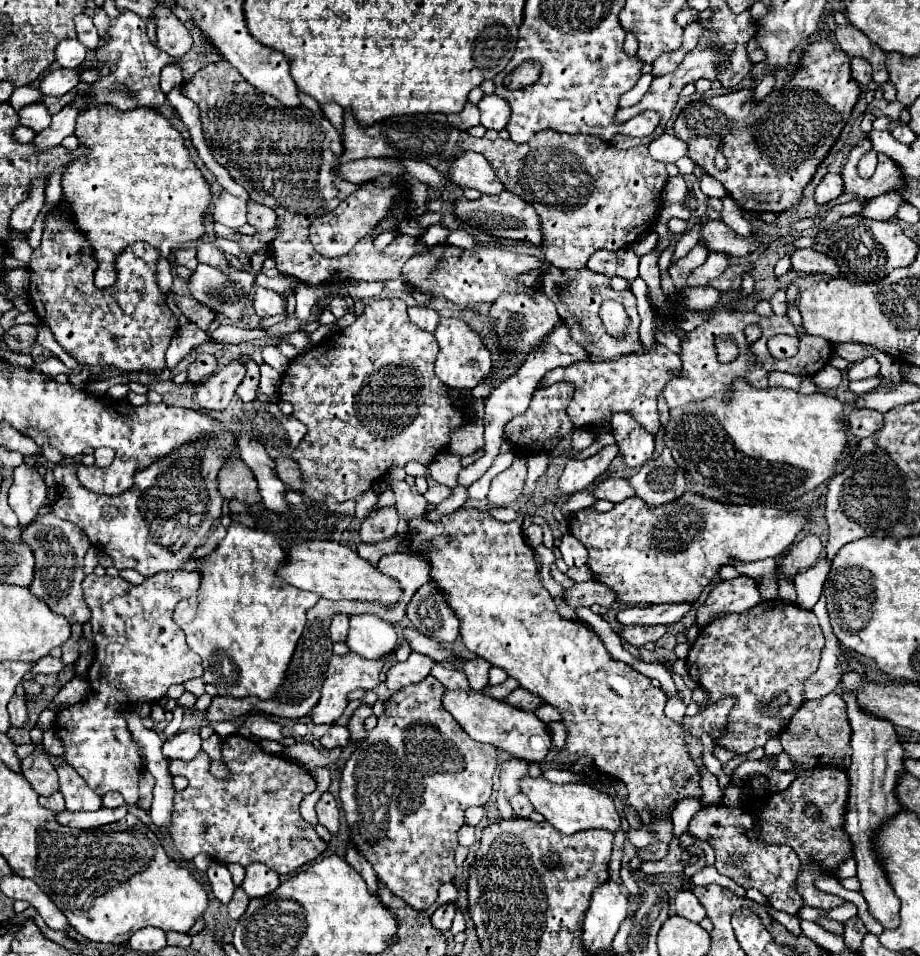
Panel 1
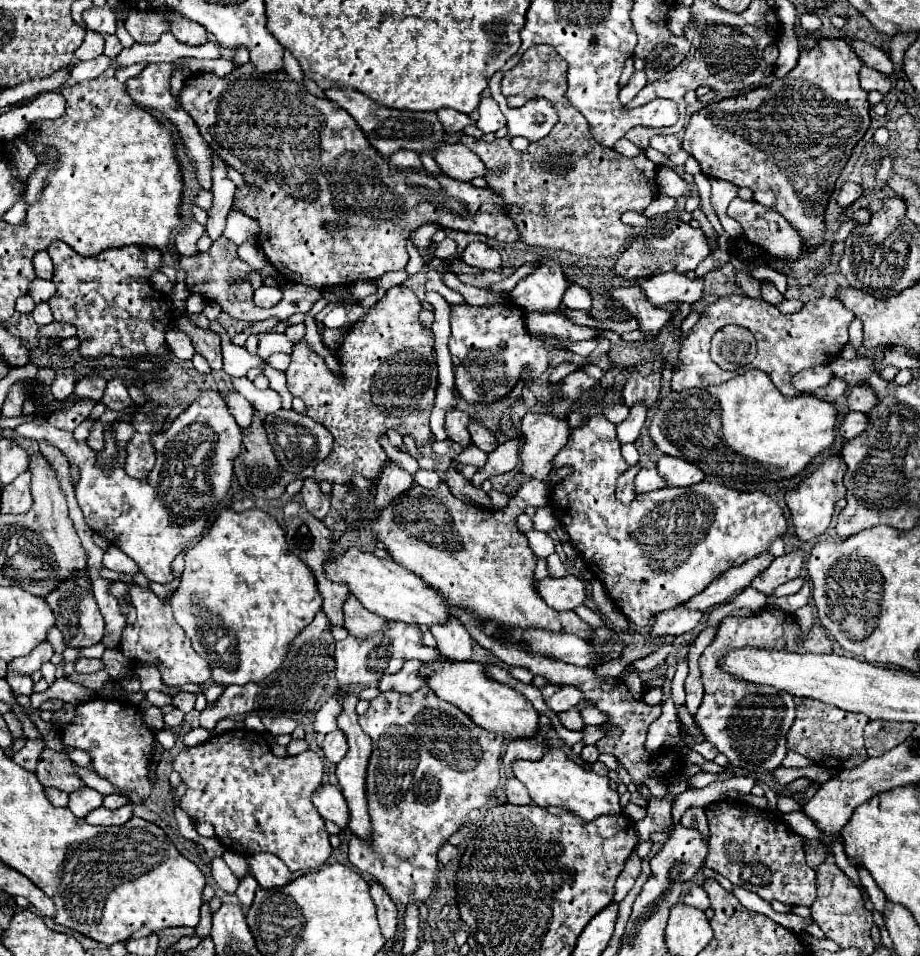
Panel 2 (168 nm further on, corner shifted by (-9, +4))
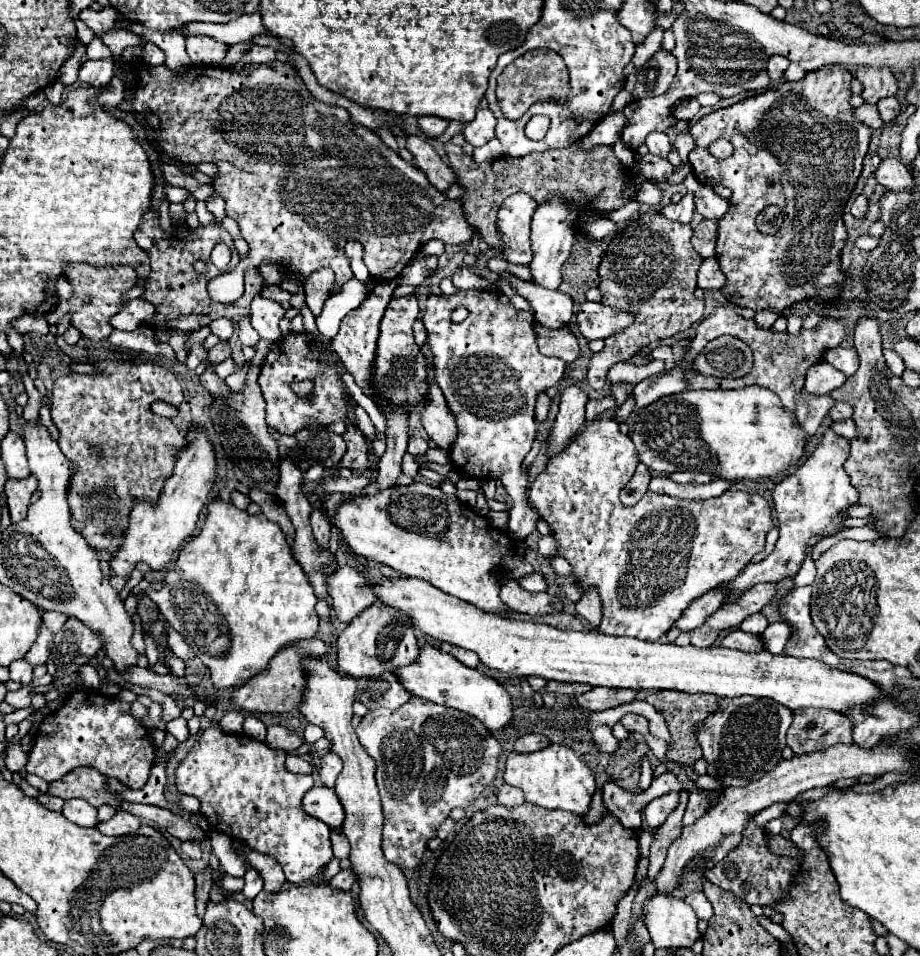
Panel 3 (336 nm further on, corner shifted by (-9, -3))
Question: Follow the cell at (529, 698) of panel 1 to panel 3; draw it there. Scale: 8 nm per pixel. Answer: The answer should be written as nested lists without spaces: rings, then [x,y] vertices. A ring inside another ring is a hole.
[[[592,687],[592,691],[574,695],[572,703],[586,709],[586,711],[602,711],[610,709],[622,703],[630,703],[636,699],[636,691],[618,691],[618,689],[608,689],[608,687]]]

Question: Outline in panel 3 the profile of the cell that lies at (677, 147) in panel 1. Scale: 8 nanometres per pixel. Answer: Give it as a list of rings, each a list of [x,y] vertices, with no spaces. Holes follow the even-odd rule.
[[[666,133],[648,135],[646,137],[646,147],[650,149],[652,155],[658,155],[658,157],[668,157],[670,151],[672,151],[672,143],[670,143],[670,139],[668,139]]]

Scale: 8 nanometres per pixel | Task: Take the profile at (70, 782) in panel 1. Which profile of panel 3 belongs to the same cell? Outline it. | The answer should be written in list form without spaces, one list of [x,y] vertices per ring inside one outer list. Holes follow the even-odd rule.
[[[68,799],[68,801],[64,803],[62,815],[64,815],[68,821],[72,821],[72,823],[76,823],[76,825],[80,825],[80,827],[94,827],[94,825],[98,823],[98,819],[96,819],[98,813],[96,813],[96,809],[94,809],[90,803],[82,801],[82,799]]]

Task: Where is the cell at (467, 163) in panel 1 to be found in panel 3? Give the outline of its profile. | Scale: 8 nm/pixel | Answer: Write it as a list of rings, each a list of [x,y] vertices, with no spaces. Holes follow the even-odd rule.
[[[410,135],[406,139],[406,149],[414,155],[416,165],[420,167],[420,171],[426,173],[428,181],[434,187],[438,187],[440,191],[446,191],[448,187],[458,183],[458,177],[454,175],[452,167],[448,163],[444,163],[444,159],[424,141],[424,137]]]

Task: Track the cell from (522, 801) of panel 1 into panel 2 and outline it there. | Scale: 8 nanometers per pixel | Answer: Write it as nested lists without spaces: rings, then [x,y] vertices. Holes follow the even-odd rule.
[[[516,778],[506,780],[506,798],[508,798],[510,804],[518,804],[518,806],[524,806],[524,804],[530,806],[532,804],[526,786]]]

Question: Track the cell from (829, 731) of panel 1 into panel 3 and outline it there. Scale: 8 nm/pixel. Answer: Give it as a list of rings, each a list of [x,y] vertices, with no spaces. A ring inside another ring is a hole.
[[[828,709],[794,710],[794,723],[786,741],[794,755],[826,751],[834,743],[850,745],[854,743],[852,721],[843,713]]]

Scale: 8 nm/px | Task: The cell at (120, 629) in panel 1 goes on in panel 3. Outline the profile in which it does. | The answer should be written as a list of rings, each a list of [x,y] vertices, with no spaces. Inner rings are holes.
[[[82,689],[70,693],[62,709],[42,721],[36,743],[28,755],[26,771],[44,781],[56,781],[76,767],[94,767],[106,777],[116,777],[130,789],[142,789],[154,759],[156,751],[150,743],[150,731],[132,717],[128,703]]]

